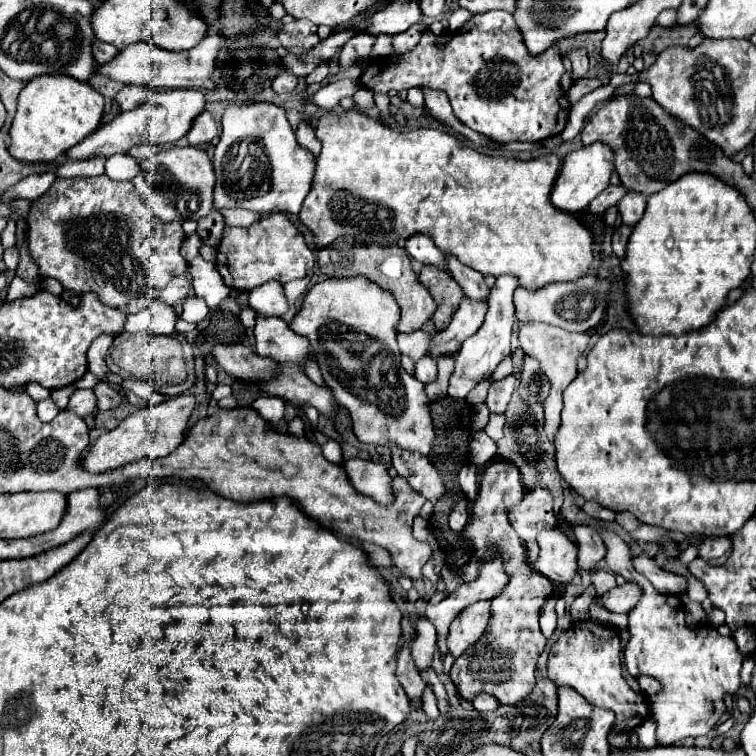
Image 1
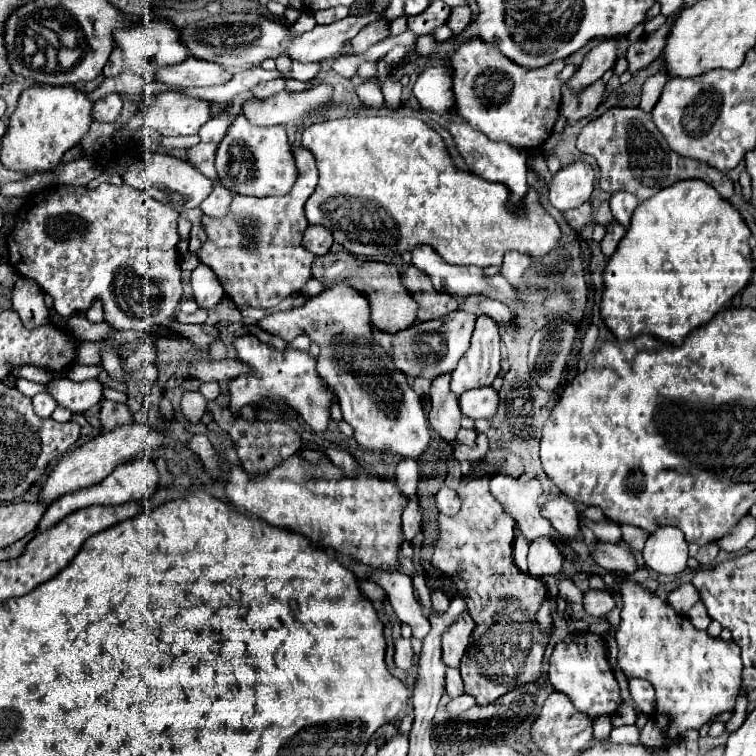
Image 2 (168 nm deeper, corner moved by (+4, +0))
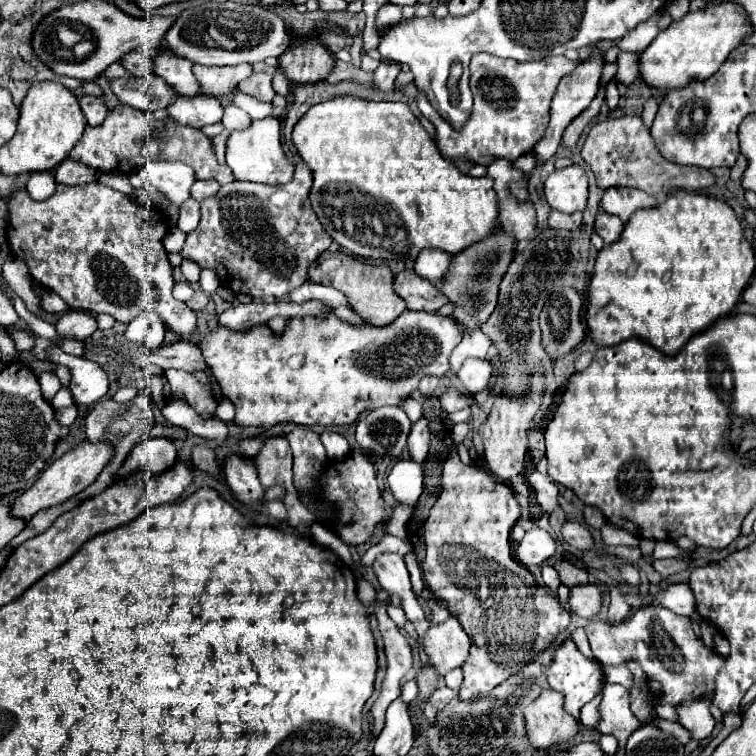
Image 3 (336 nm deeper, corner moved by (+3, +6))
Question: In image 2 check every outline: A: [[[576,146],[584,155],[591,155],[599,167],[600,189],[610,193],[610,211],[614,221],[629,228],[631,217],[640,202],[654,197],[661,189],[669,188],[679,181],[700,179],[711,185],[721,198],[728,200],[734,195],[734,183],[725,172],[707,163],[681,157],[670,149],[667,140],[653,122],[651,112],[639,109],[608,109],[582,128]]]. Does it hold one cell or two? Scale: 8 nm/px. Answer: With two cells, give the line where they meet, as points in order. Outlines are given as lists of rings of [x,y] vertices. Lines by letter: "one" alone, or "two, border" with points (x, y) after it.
A: two, border (612, 194), (615, 191), (625, 190), (632, 193), (640, 201)

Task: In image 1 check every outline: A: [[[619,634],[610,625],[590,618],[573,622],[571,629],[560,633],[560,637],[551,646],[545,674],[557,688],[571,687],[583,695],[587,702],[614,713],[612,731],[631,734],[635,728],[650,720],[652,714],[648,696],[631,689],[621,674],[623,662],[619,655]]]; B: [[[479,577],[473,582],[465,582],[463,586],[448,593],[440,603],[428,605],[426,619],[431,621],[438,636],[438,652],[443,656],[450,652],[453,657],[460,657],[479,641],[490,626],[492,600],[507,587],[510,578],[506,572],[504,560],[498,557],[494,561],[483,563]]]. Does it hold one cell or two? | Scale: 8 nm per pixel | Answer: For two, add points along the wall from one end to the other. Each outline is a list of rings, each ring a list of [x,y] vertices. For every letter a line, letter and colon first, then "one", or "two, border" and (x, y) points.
A: one
B: two, border (491, 600), (481, 599), (466, 606), (451, 621), (445, 636), (445, 645), (448, 651)

